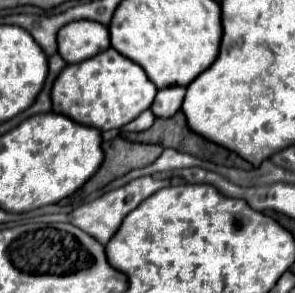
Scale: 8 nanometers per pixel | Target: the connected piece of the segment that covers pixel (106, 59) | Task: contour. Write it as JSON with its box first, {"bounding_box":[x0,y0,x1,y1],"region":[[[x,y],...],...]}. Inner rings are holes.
{"bounding_box":[52,48,156,132],"region":[[[108,48],[84,62],[68,64],[60,72],[52,88],[52,110],[72,118],[82,126],[92,126],[104,132],[120,128],[148,110],[156,98],[156,92],[156,86],[136,62],[124,58],[118,50]]]}

